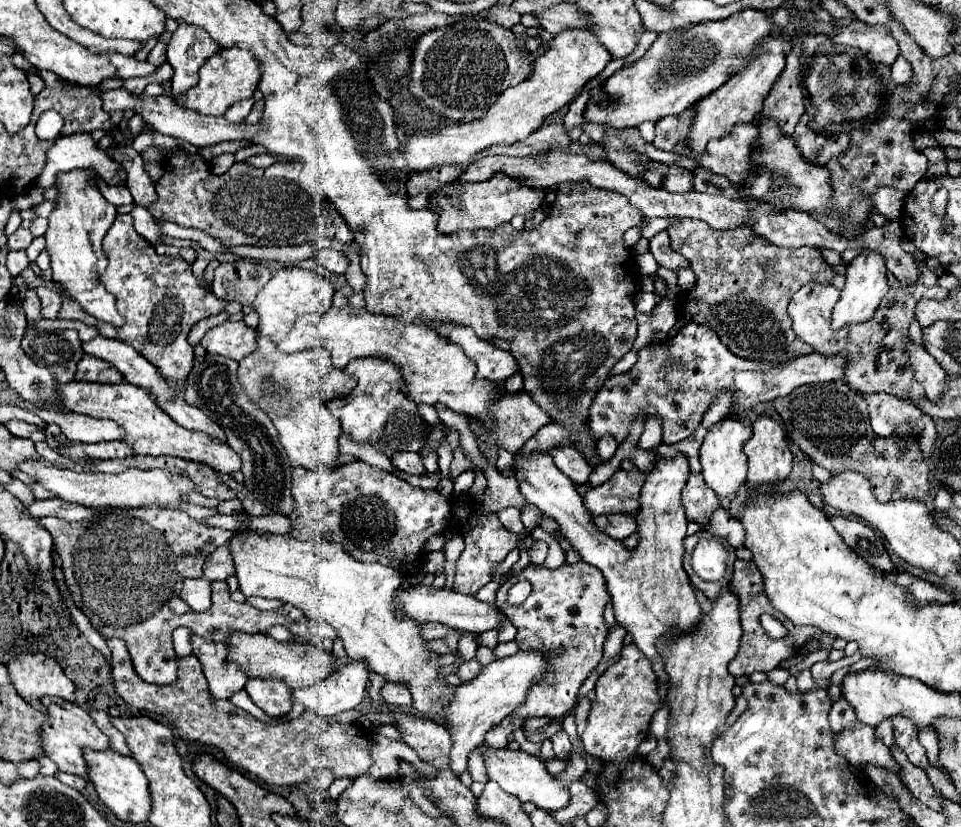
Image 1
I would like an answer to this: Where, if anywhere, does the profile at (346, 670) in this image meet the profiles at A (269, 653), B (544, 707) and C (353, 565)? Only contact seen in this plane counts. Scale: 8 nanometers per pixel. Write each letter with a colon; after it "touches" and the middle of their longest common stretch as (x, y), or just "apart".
A: touches (314, 683)
B: apart
C: touches (363, 661)

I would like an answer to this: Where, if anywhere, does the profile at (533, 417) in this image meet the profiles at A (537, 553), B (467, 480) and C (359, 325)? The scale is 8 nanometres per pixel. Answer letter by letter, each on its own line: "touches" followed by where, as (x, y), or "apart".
A: apart
B: apart
C: touches (489, 412)

